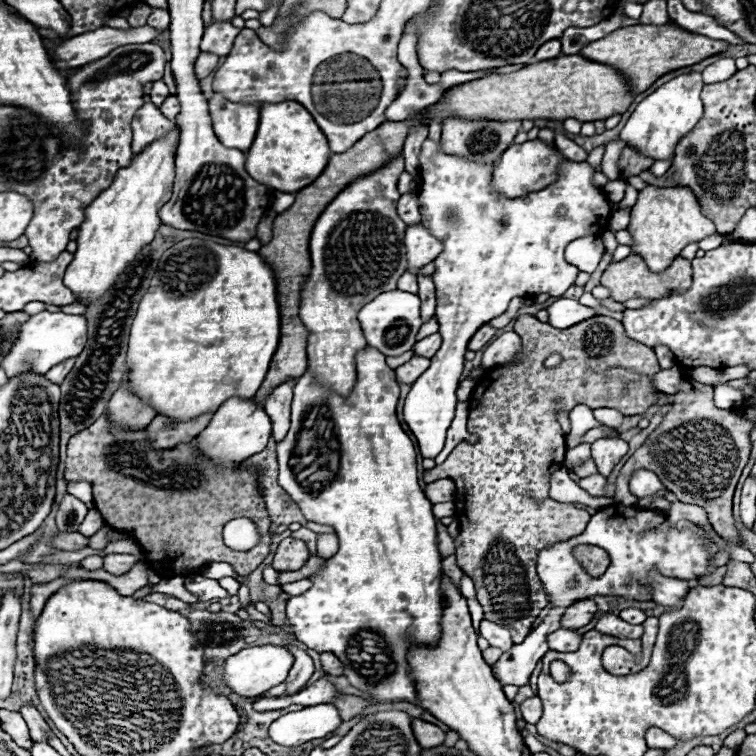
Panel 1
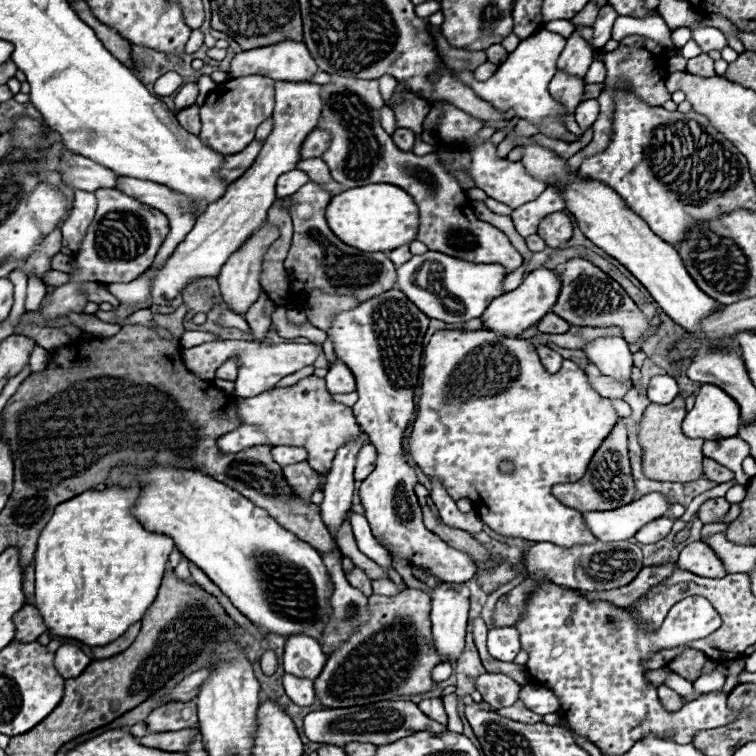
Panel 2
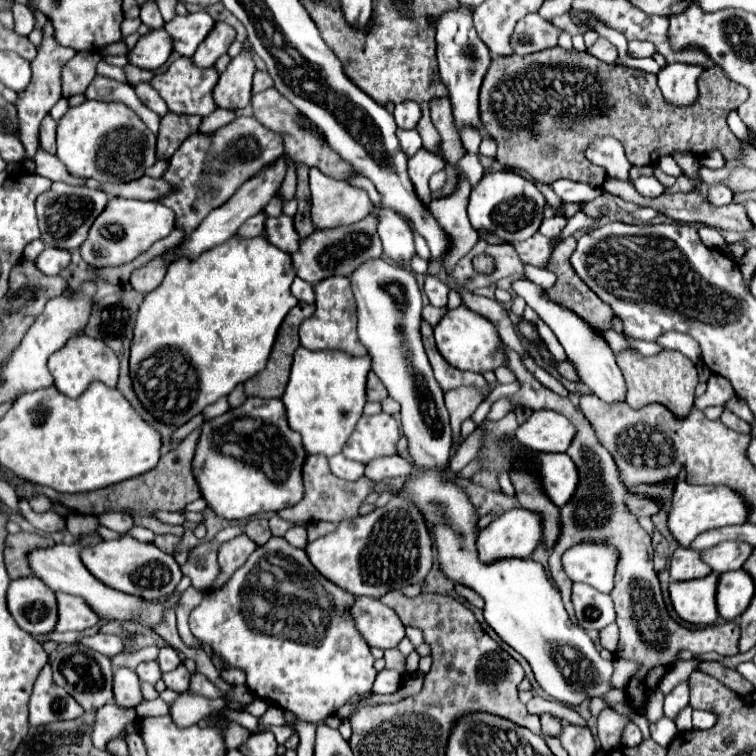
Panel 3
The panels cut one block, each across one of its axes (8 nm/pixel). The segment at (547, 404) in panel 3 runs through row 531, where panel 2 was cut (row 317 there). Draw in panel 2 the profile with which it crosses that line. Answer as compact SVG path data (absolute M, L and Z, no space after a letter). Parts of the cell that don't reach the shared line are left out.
M572 258L566 262L566 270L562 272L562 290L552 312L568 320L572 326L620 326L624 328L626 342L630 344L640 340L648 328L644 314L624 292L624 288L584 258Z

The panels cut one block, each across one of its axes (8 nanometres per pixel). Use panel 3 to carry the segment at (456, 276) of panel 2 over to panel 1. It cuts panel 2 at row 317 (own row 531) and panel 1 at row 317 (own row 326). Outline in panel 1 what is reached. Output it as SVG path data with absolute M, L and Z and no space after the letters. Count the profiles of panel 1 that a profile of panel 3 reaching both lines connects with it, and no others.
M390 290L376 296L358 312L358 320L362 324L368 344L380 350L384 356L400 356L412 350L412 346L416 344L416 334L422 326L420 306L421 300L416 294L402 290Z

